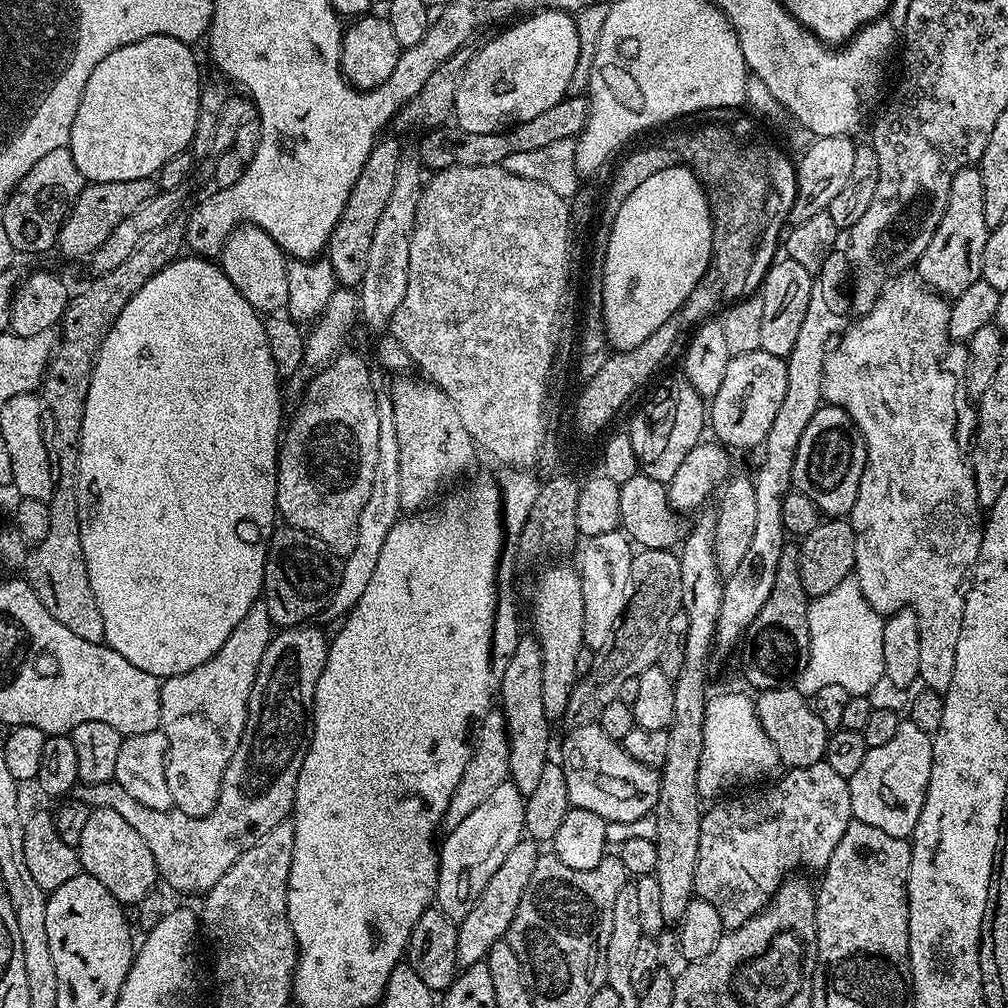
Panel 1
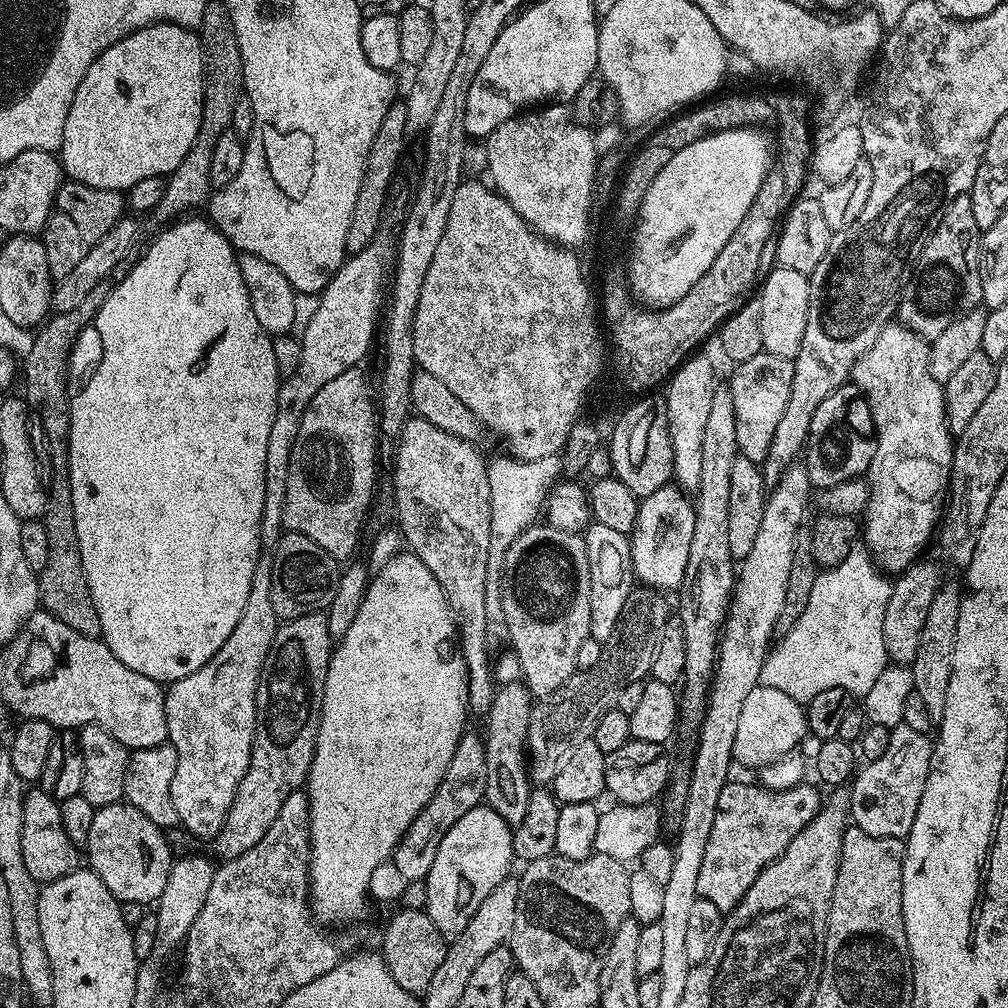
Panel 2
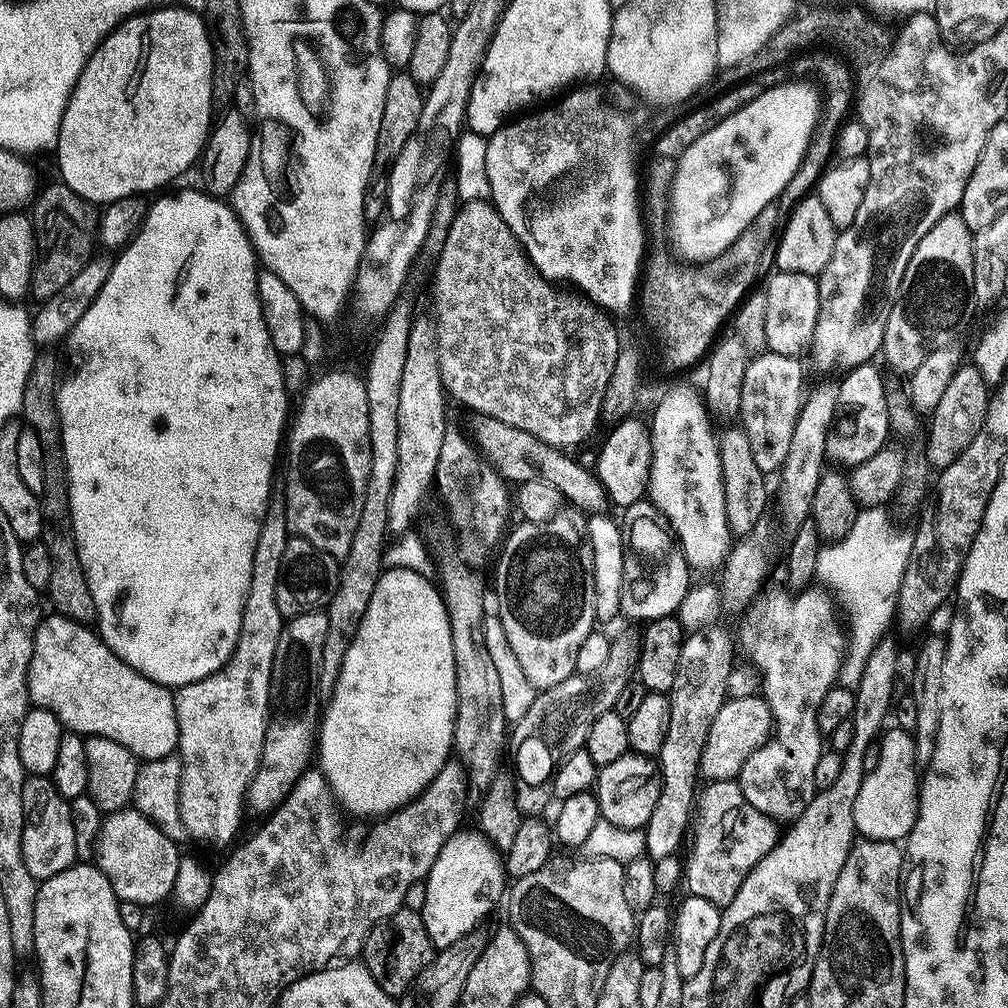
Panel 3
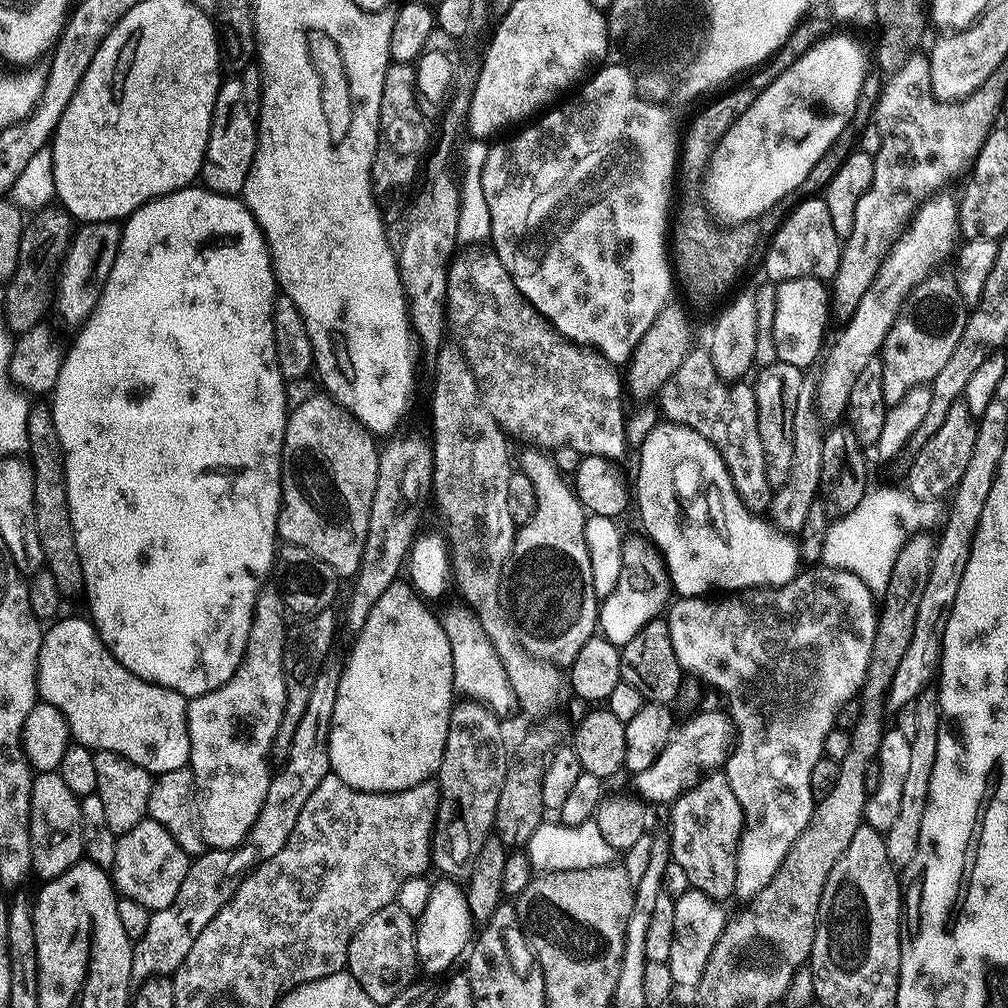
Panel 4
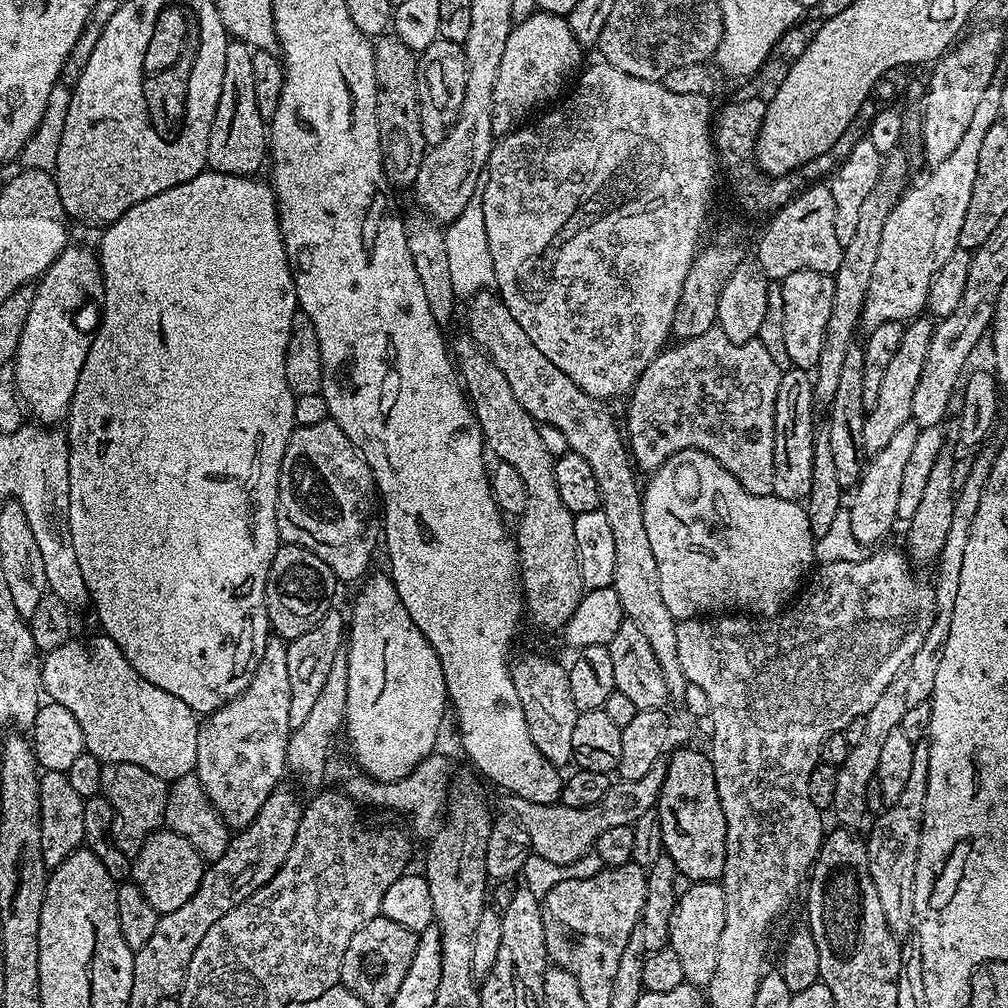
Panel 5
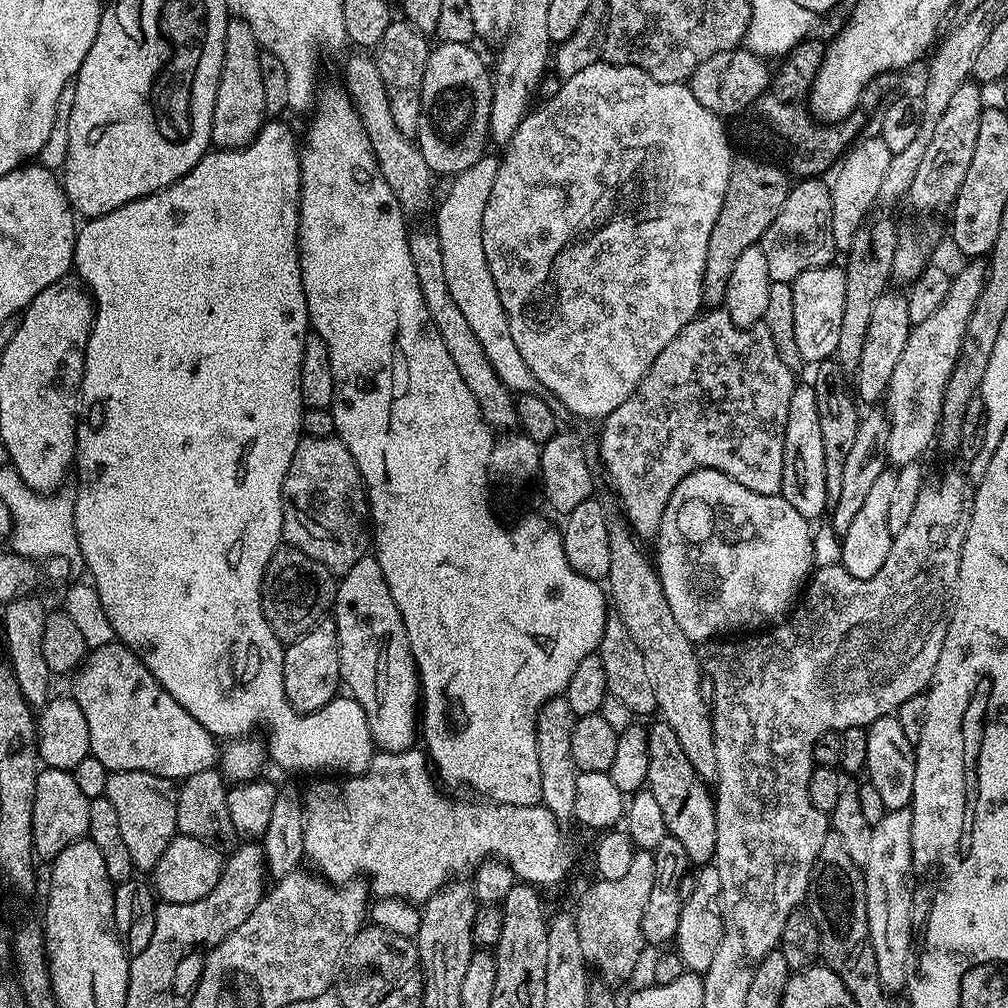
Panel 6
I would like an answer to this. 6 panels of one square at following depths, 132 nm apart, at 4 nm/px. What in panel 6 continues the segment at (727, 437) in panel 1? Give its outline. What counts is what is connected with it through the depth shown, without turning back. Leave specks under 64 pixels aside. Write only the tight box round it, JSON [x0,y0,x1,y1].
[780,383,829,522]

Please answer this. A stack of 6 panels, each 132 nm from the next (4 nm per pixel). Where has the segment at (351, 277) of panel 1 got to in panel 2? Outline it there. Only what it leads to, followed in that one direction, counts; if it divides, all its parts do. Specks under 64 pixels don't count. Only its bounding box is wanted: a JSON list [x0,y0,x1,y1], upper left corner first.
[346,102,409,253]

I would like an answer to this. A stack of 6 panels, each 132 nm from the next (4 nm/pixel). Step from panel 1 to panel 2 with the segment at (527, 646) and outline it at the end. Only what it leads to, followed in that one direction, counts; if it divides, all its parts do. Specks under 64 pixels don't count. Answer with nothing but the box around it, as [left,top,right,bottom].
[483,682,534,826]

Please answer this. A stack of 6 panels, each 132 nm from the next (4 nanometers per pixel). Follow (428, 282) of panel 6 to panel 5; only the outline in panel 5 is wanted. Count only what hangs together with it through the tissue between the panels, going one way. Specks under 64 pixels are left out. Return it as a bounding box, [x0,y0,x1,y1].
[450,334,586,633]

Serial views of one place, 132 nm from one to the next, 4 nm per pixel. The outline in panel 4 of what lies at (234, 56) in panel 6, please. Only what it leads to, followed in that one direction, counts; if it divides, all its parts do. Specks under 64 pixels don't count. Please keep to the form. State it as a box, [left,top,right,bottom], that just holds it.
[199,78,258,196]

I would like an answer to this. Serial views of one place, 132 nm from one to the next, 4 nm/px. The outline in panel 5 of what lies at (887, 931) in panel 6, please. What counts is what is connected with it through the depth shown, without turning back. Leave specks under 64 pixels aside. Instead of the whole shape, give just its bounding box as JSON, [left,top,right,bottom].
[866,739,930,938]

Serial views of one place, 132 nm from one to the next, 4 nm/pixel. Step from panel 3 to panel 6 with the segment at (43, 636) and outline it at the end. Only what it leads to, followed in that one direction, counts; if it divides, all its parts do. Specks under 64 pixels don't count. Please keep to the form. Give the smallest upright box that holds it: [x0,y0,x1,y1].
[70,642,218,782]

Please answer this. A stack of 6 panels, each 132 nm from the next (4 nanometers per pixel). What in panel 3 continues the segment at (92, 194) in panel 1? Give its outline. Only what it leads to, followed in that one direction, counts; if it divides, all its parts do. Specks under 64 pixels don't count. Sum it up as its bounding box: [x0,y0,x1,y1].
[30,182,98,302]

